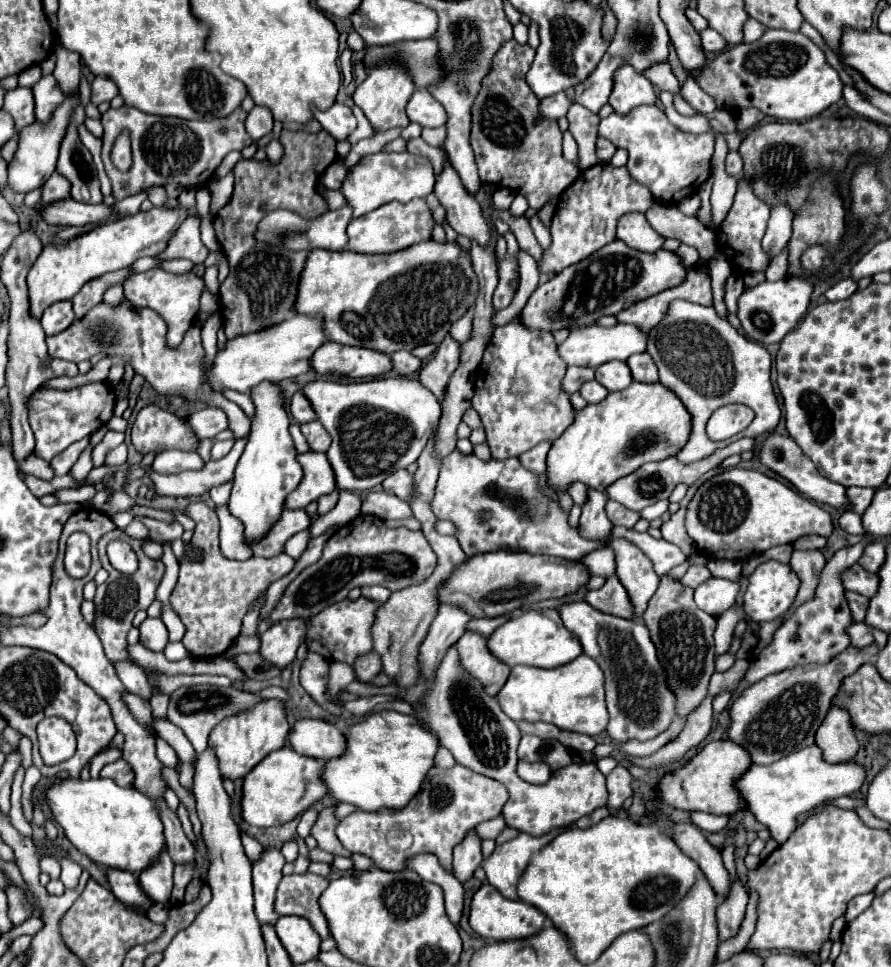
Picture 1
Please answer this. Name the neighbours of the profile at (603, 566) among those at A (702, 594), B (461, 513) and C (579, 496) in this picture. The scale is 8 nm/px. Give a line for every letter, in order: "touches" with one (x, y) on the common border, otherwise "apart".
A: apart
B: touches (592, 551)
C: apart

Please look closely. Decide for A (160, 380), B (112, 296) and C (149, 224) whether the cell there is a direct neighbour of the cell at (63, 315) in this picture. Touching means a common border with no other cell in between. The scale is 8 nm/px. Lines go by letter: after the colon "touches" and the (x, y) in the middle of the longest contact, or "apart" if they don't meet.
A: touches (61, 331)
B: apart
C: touches (51, 305)

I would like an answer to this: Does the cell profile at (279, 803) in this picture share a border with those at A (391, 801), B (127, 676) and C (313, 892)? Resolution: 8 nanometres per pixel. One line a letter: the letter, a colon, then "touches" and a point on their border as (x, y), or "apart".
A: touches (323, 778)
B: apart
C: apart

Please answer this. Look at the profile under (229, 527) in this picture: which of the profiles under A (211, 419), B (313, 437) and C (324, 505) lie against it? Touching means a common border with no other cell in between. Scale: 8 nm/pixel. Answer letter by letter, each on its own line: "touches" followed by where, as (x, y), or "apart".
A: apart
B: apart
C: apart

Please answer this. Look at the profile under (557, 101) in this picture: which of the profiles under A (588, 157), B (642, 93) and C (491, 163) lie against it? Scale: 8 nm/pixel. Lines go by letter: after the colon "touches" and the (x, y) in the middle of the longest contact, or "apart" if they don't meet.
A: touches (569, 108)
B: apart
C: touches (542, 118)

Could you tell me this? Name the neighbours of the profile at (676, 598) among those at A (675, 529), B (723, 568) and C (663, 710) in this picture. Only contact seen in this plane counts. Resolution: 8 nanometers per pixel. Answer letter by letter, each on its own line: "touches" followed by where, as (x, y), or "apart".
A: apart
B: apart
C: touches (666, 684)

